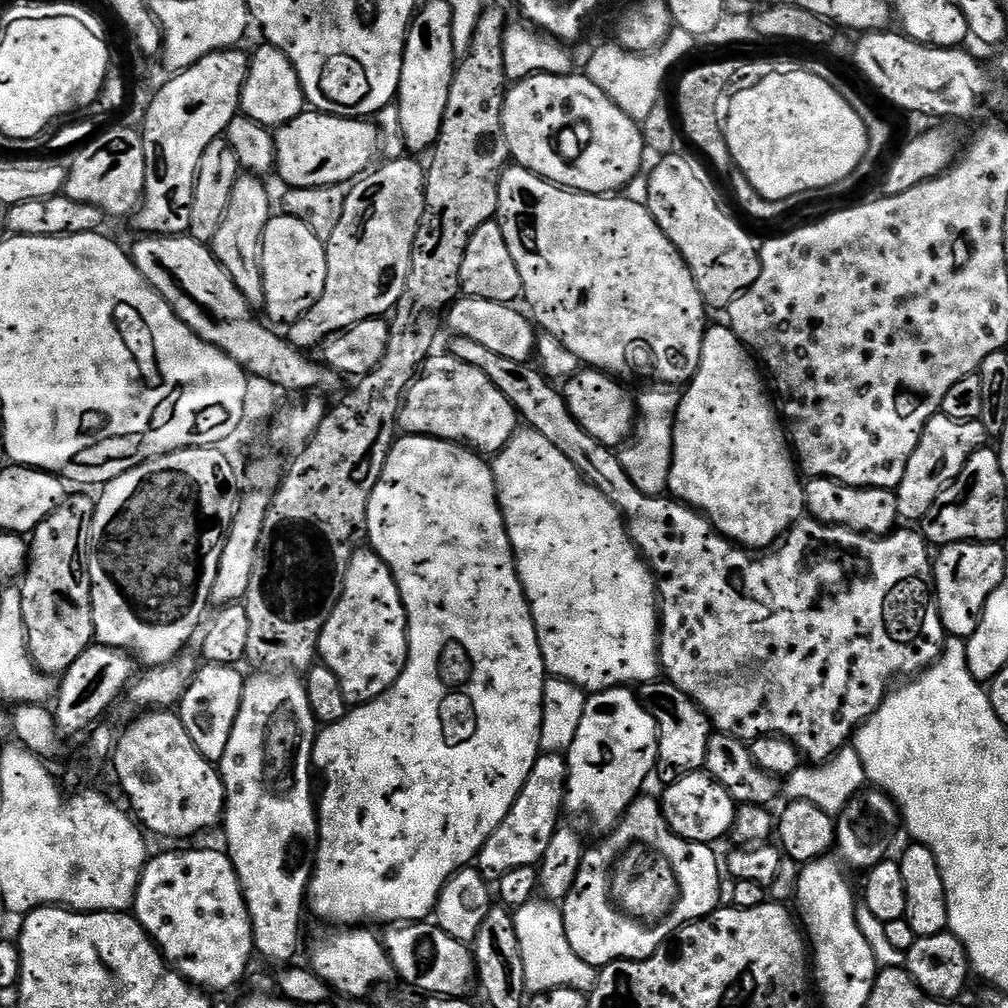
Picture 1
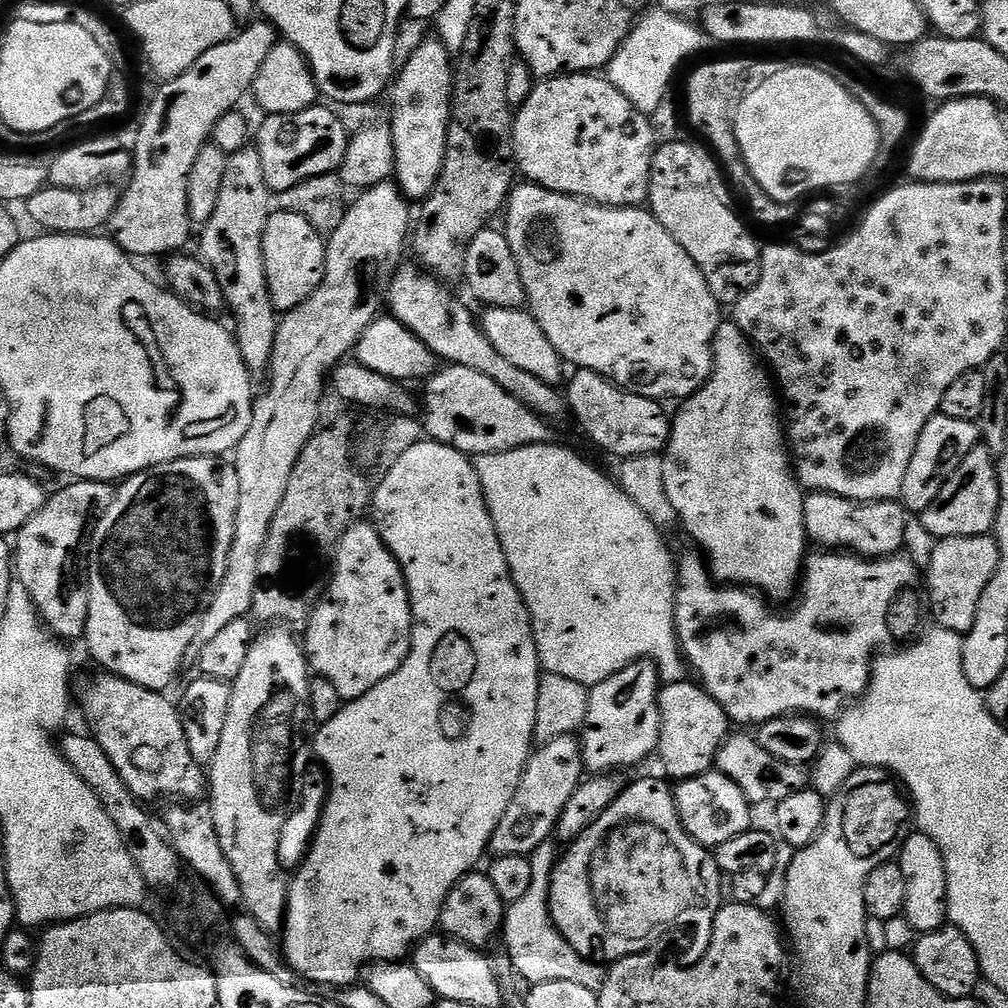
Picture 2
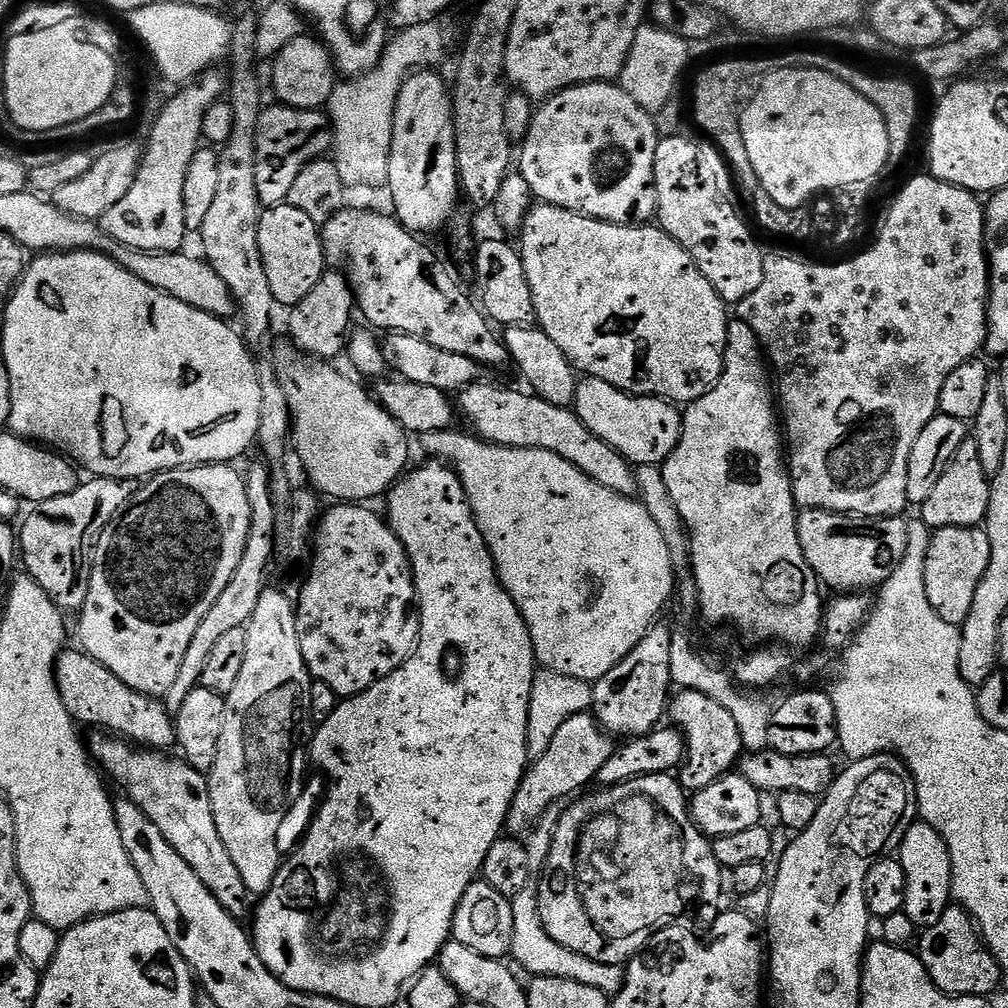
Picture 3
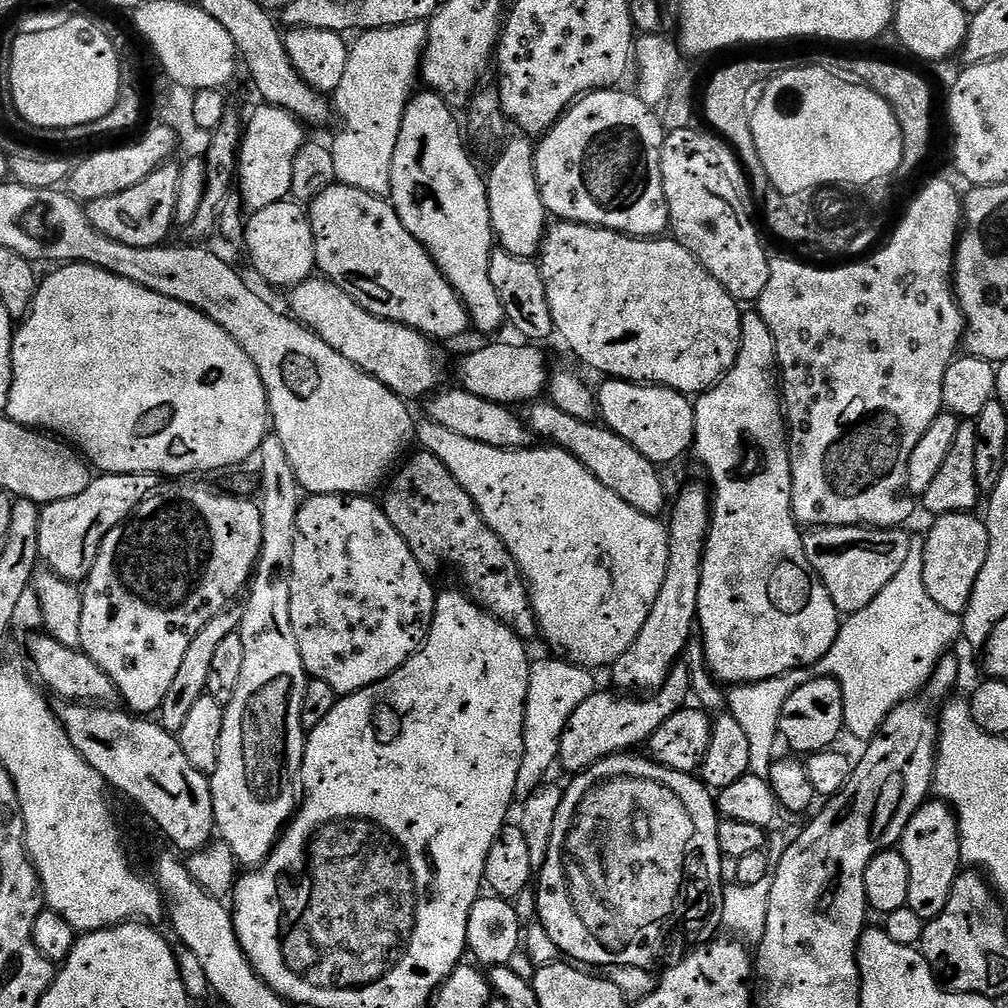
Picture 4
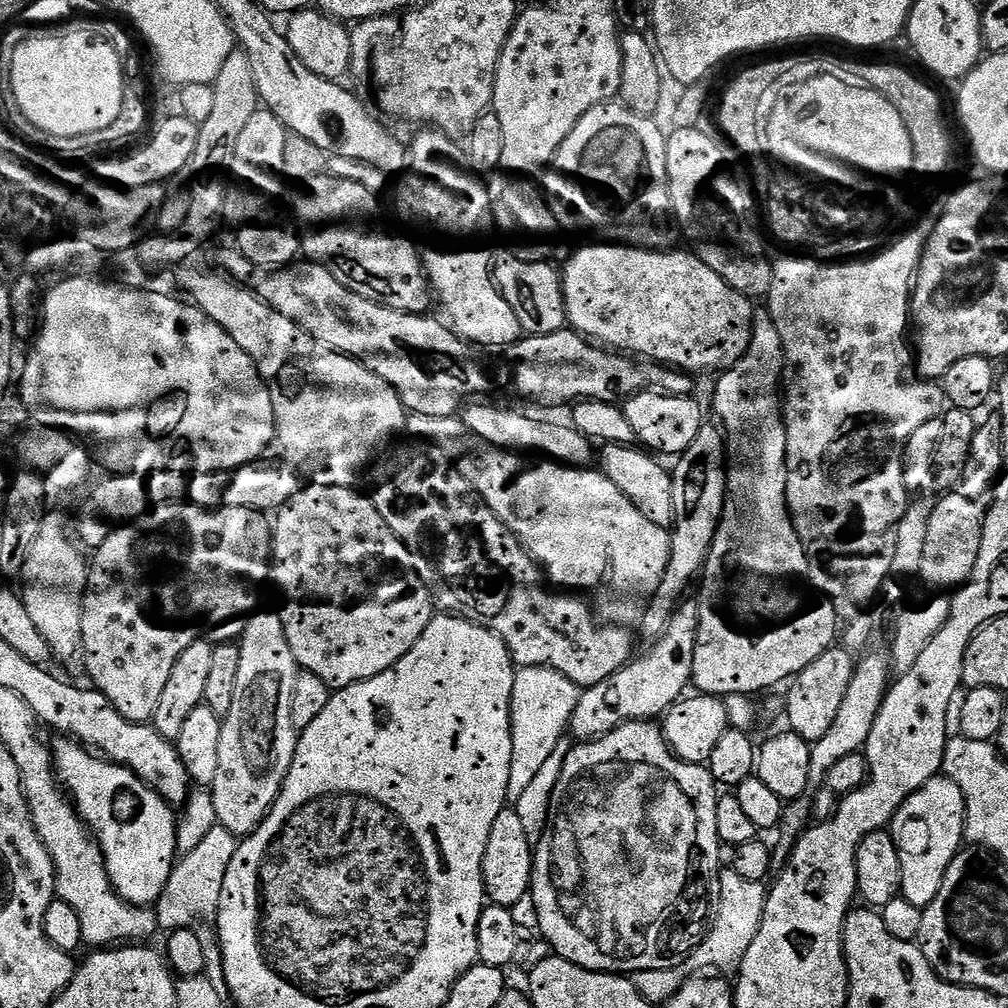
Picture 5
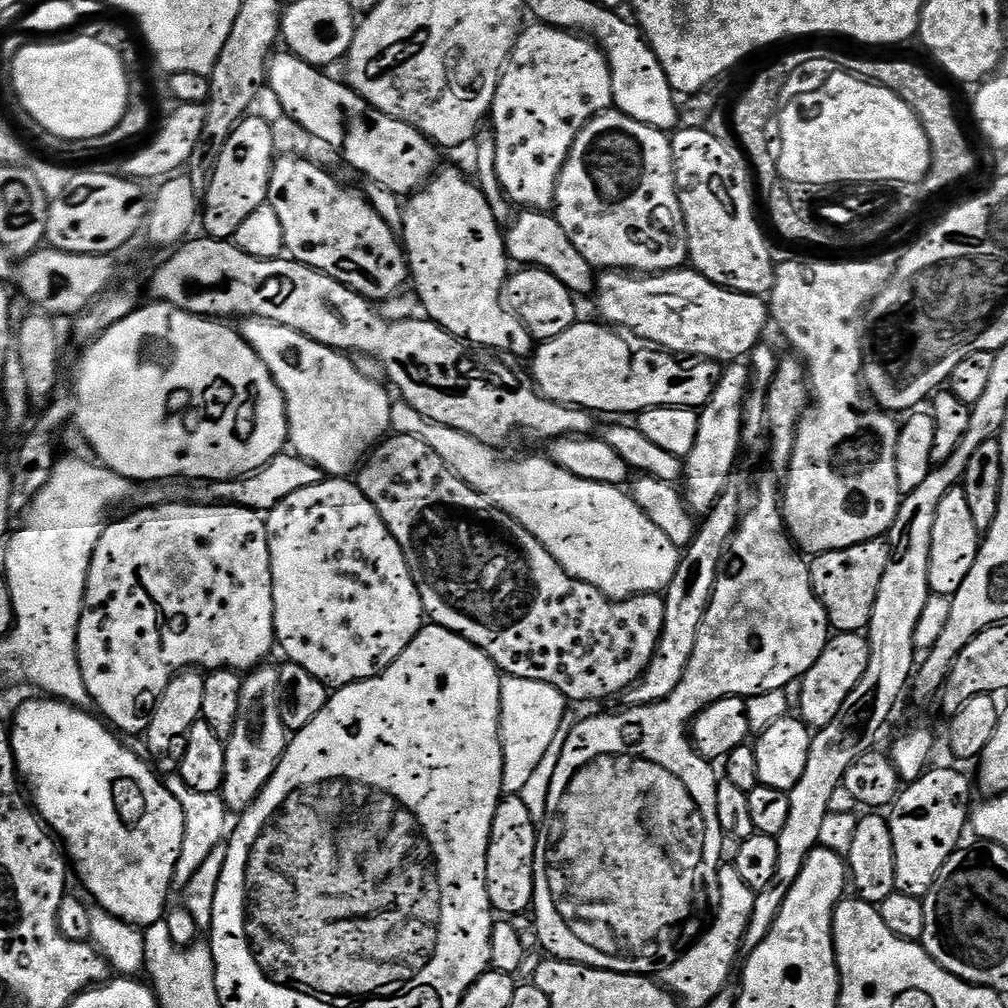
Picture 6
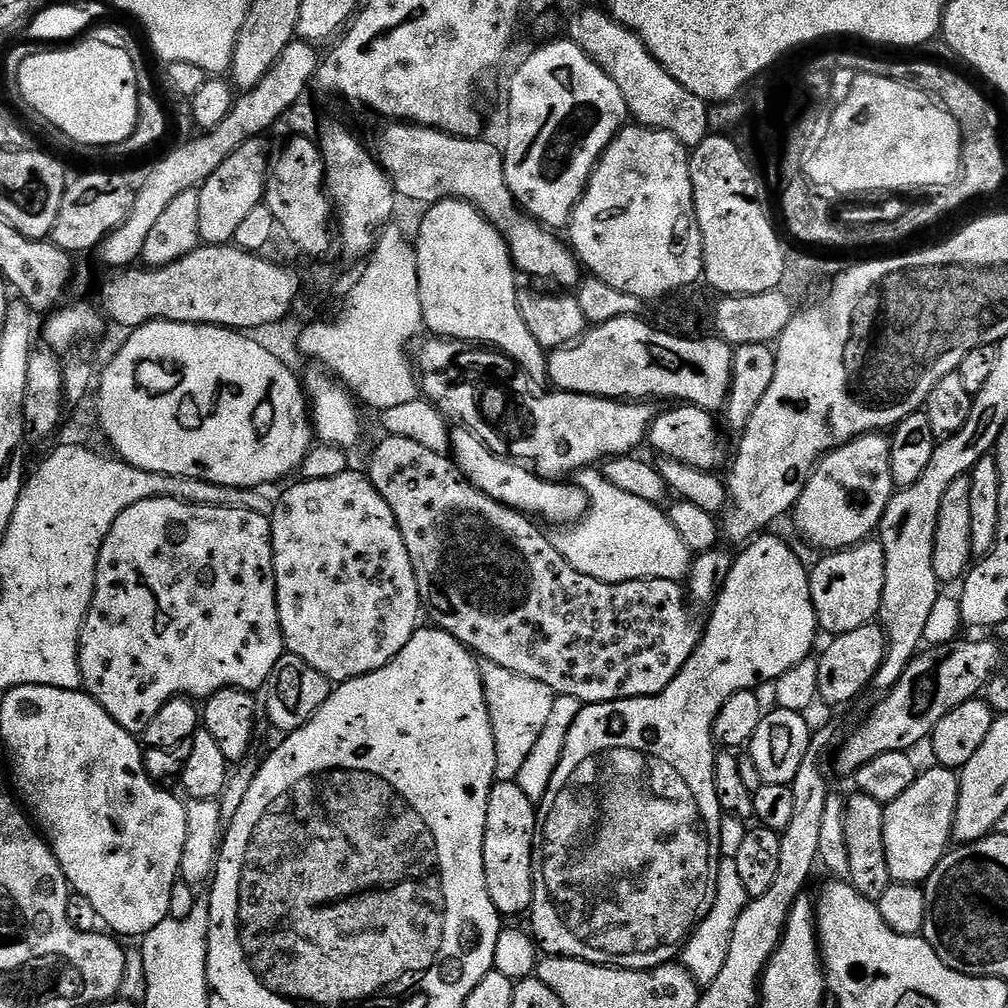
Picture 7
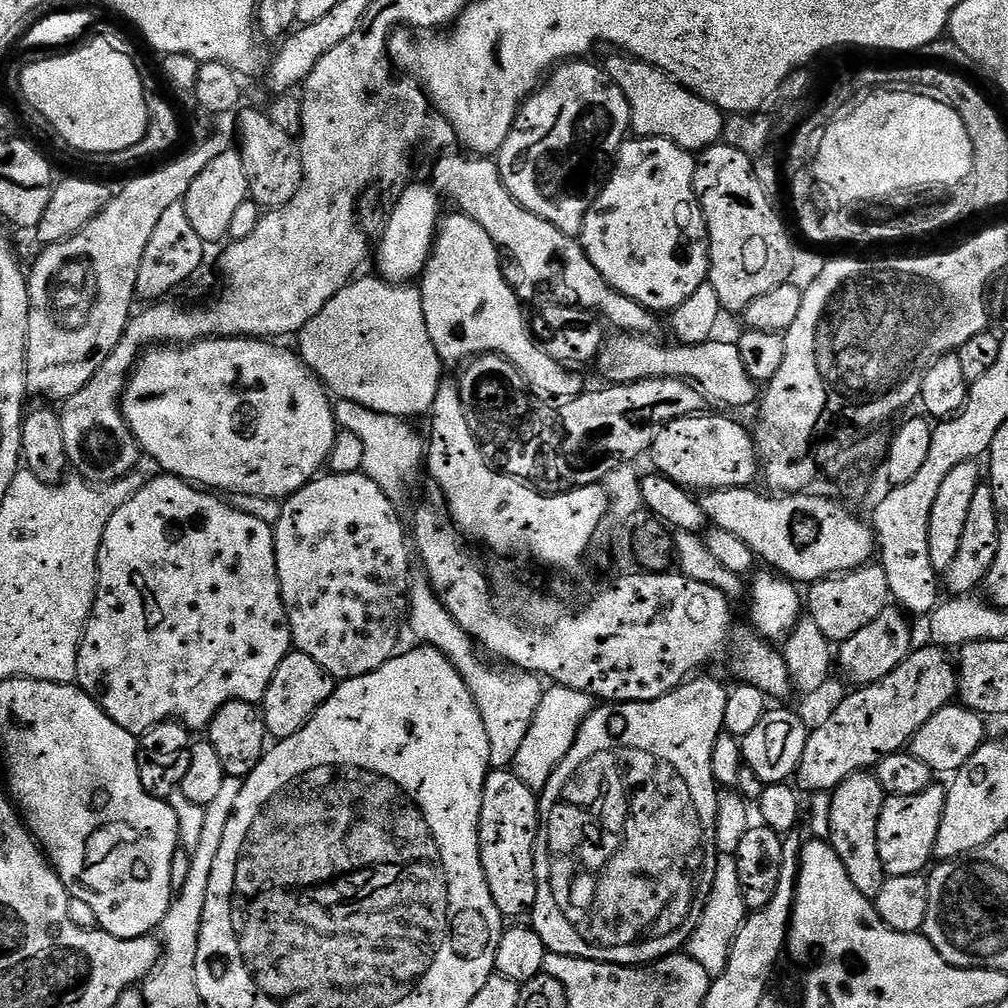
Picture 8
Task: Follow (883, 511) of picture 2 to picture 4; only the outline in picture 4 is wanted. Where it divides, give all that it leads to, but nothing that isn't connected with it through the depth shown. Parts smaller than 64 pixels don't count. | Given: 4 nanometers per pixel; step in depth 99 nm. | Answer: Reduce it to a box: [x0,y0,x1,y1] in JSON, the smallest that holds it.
[803,524,913,614]

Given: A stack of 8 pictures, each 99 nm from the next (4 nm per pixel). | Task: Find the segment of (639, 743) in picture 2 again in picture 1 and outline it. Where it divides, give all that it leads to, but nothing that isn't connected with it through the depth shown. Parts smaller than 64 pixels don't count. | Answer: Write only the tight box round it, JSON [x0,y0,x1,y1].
[564,687,659,834]

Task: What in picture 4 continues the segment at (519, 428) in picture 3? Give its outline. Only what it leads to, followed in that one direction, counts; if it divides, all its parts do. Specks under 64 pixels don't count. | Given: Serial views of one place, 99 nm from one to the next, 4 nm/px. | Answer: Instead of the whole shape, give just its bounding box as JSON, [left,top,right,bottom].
[526,402,670,518]

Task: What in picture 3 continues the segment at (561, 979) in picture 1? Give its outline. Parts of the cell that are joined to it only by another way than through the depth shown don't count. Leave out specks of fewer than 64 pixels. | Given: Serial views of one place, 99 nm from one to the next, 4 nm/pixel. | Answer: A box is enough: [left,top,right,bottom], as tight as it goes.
[510,800,625,998]

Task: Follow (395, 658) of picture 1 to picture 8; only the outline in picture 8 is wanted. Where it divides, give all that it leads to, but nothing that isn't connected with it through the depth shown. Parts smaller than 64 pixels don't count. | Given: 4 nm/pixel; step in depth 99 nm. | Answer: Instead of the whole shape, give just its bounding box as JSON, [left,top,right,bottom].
[274,471,414,682]

